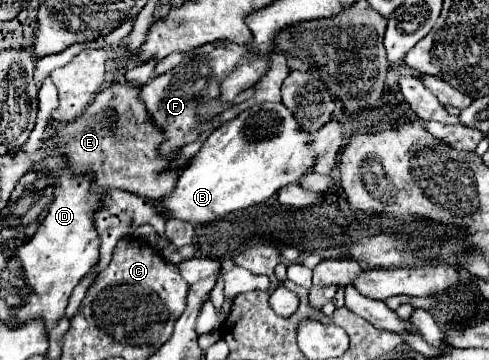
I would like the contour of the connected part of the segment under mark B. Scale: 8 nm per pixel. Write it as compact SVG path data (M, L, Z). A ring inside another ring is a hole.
M282 103L252 105L212 131L202 149L178 171L172 193L156 201L156 209L164 221L180 219L192 225L206 225L234 211L262 203L280 187L298 181L310 171L314 155L306 147L308 141L310 137L302 133L300 125Z

